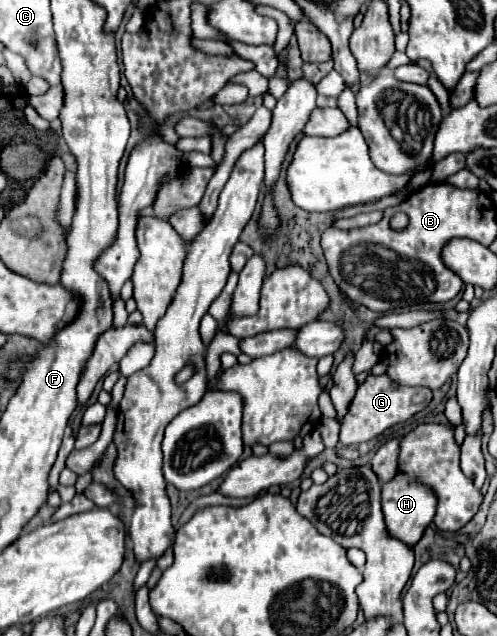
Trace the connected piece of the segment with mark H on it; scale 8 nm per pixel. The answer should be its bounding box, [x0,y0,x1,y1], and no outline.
[382,470,438,546]

